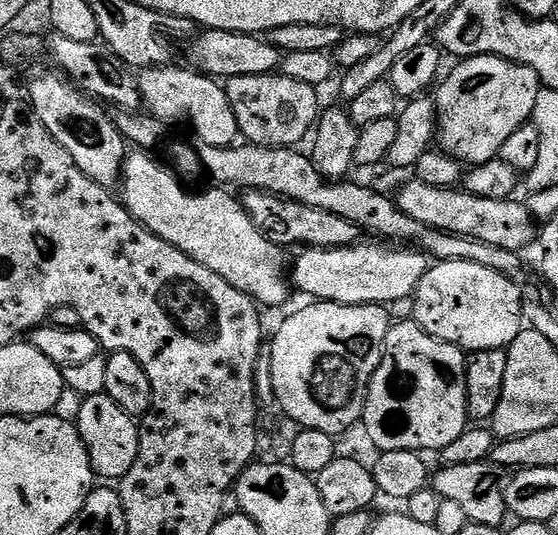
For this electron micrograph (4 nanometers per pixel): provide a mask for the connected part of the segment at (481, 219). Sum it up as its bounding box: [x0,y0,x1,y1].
[396,181,536,252]

